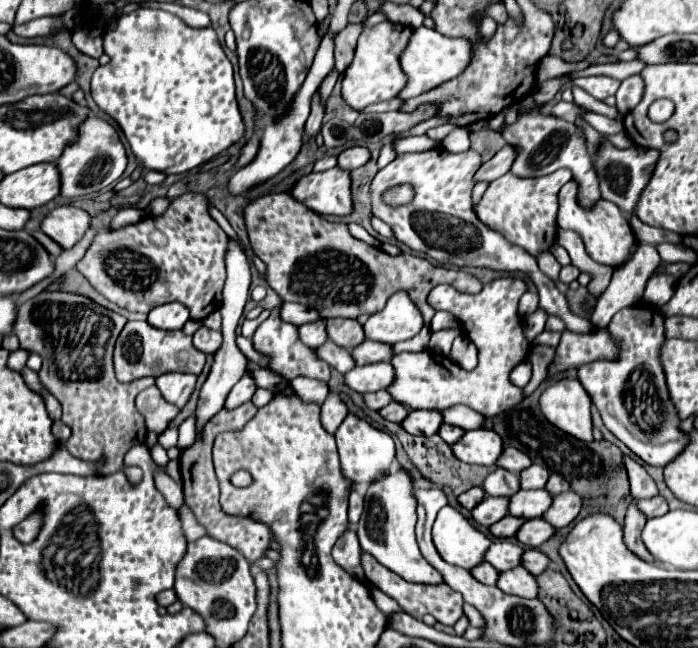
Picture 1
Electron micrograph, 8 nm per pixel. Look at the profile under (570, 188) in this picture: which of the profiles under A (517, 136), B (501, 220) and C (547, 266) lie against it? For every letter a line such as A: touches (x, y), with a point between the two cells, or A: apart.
A: touches (577, 197)
B: touches (558, 202)
C: apart

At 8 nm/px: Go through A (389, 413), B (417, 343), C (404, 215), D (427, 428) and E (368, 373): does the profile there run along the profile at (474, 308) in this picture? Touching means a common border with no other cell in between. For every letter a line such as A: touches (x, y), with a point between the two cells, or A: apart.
A: touches (401, 404)
B: touches (410, 352)
C: touches (507, 274)
D: touches (424, 409)
E: touches (394, 374)

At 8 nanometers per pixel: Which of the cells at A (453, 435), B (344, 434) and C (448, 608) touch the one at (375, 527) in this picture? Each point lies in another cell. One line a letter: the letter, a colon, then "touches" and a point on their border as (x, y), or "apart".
A: apart
B: touches (383, 475)
C: touches (397, 573)

